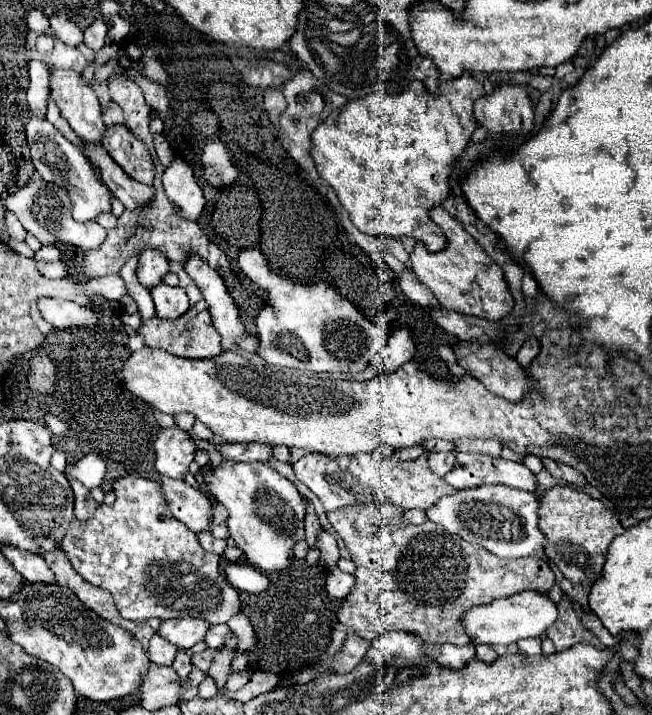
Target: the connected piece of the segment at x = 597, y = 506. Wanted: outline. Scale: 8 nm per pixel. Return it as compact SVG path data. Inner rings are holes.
M553 486L545 490L539 506L539 530L545 536L545 554L549 560L553 560L553 564L557 564L563 576L573 584L581 584L585 580L595 582L601 574L611 540L625 532L617 516L599 500L569 486Z

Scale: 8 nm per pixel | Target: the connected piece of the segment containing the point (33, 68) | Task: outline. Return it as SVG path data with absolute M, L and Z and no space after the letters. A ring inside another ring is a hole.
M33 60L29 62L28 74L31 84L27 90L27 102L37 116L45 116L49 104L49 72L45 65Z

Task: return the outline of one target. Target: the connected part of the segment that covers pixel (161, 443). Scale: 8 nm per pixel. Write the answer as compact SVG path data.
M179 426L161 428L155 440L155 468L169 478L183 478L195 458L195 444L191 436Z

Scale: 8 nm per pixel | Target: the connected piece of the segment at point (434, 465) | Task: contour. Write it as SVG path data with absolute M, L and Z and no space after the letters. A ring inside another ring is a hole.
M431 452L429 466L435 474L445 476L455 466L455 452Z

